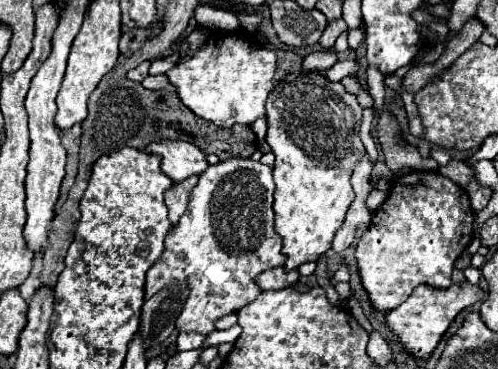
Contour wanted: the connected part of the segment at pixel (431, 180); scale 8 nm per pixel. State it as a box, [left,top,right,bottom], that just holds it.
[355,171,475,313]

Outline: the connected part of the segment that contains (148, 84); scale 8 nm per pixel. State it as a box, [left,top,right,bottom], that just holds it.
[143,75,169,91]

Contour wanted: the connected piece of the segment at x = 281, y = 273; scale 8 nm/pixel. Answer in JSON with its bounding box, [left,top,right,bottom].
[257,267,299,291]

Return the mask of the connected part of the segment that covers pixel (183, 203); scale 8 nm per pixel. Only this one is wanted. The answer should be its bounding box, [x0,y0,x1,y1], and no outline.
[165,177,197,225]

